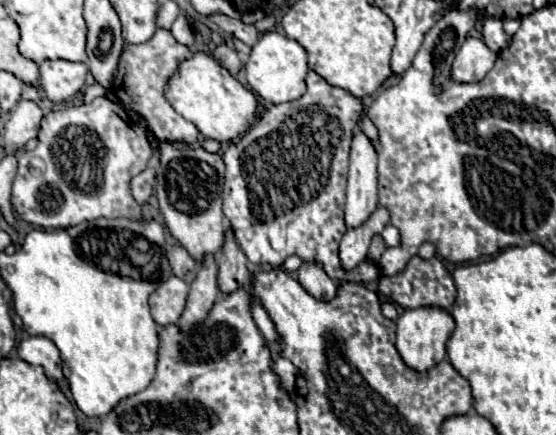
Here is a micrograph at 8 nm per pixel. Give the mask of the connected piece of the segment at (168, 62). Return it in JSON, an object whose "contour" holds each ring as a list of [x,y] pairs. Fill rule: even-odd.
{"contour":[[[156,30],[156,34],[148,42],[130,44],[124,48],[124,52],[120,56],[118,72],[114,76],[112,88],[114,88],[116,96],[122,100],[122,104],[130,106],[146,120],[148,128],[154,132],[154,136],[160,142],[194,144],[200,134],[192,122],[188,122],[186,118],[176,114],[176,110],[172,108],[172,104],[168,102],[168,98],[164,94],[170,78],[176,74],[176,70],[178,70],[180,62],[184,62],[184,58],[192,58],[190,48],[178,44],[174,40],[174,36],[170,34],[170,30]]]}

